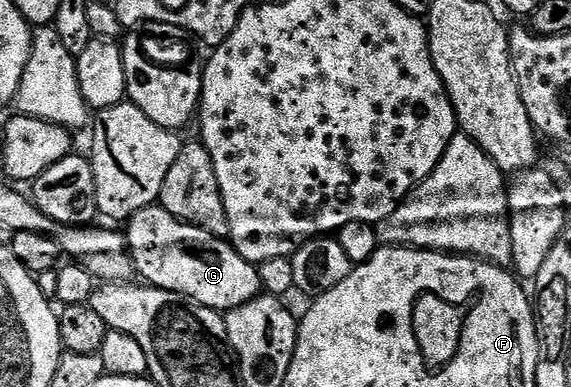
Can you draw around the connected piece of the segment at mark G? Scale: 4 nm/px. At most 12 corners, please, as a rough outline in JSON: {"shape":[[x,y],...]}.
{"shape":[[158,204],[125,236],[136,274],[220,311],[260,296],[230,240]]}

